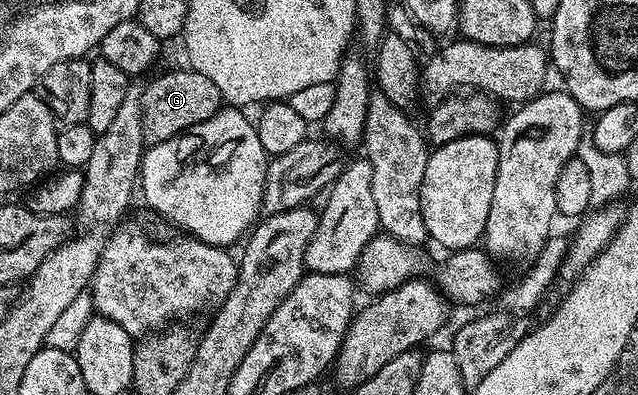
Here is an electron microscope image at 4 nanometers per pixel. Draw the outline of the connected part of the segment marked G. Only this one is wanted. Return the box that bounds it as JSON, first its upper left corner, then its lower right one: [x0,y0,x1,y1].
[142,68,223,146]

